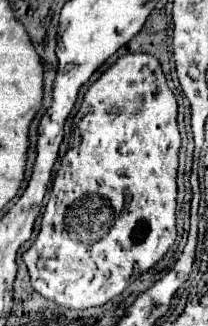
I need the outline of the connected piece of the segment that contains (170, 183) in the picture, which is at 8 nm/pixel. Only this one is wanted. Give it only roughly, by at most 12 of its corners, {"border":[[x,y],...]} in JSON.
{"border":[[156,57],[72,119],[32,287],[120,295],[176,241],[180,131]]}

